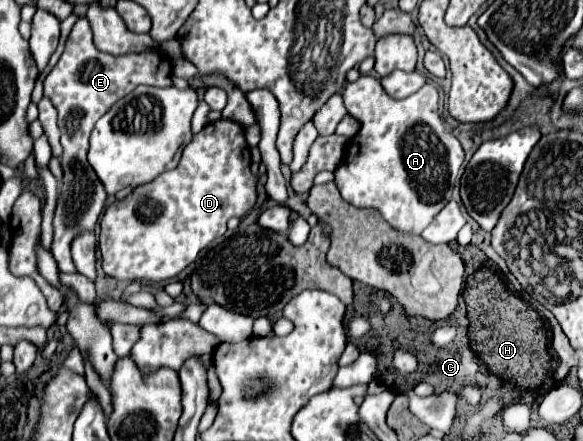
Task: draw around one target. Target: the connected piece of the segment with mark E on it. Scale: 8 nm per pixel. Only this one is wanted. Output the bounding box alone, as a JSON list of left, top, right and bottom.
[45,17,171,273]

